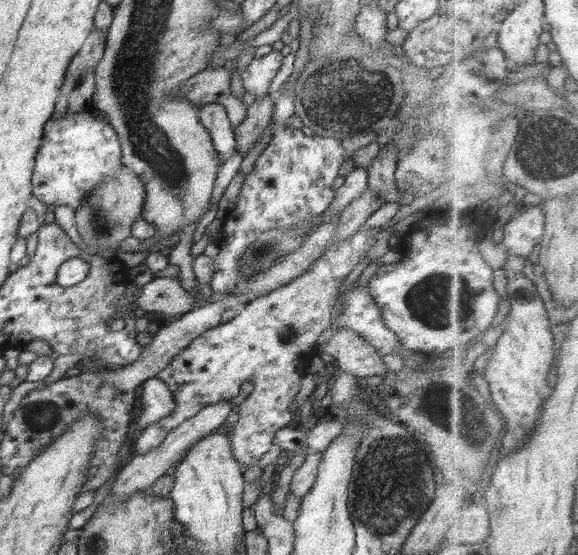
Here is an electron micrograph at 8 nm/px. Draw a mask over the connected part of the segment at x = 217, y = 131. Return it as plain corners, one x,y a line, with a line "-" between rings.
219,103
206,104
201,108
200,122
209,130
215,151
225,161
236,154
236,135
225,106

